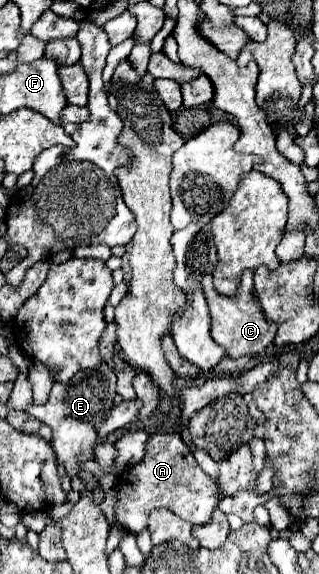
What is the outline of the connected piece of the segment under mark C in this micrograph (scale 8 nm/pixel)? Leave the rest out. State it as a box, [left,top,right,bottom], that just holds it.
[202,271,276,359]

